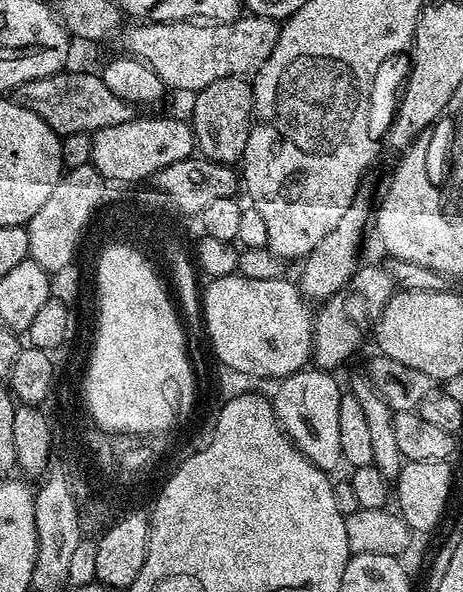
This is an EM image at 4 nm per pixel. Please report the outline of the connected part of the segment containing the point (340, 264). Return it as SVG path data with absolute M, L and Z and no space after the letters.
M361 188L356 192L354 202L350 202L350 207L346 210L346 215L338 221L338 226L310 250L310 254L303 257L302 265L304 269L300 272L298 287L301 294L304 295L305 301L323 302L330 299L336 292L342 290L351 280L351 276L356 273L360 256L360 246L366 230L372 218L372 207L370 208L370 194L366 188Z

